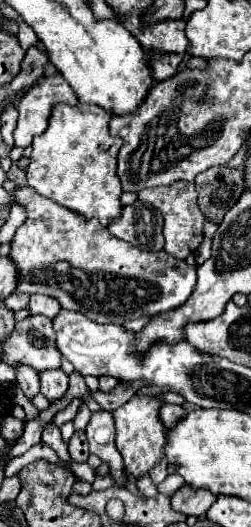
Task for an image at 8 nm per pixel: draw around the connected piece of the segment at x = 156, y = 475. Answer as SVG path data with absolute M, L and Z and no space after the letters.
M162 459L162 461L160 461L160 463L158 463L150 473L148 473L148 477L152 479L154 485L158 485L158 483L162 483L162 481L166 479L166 467L168 467L168 461Z

